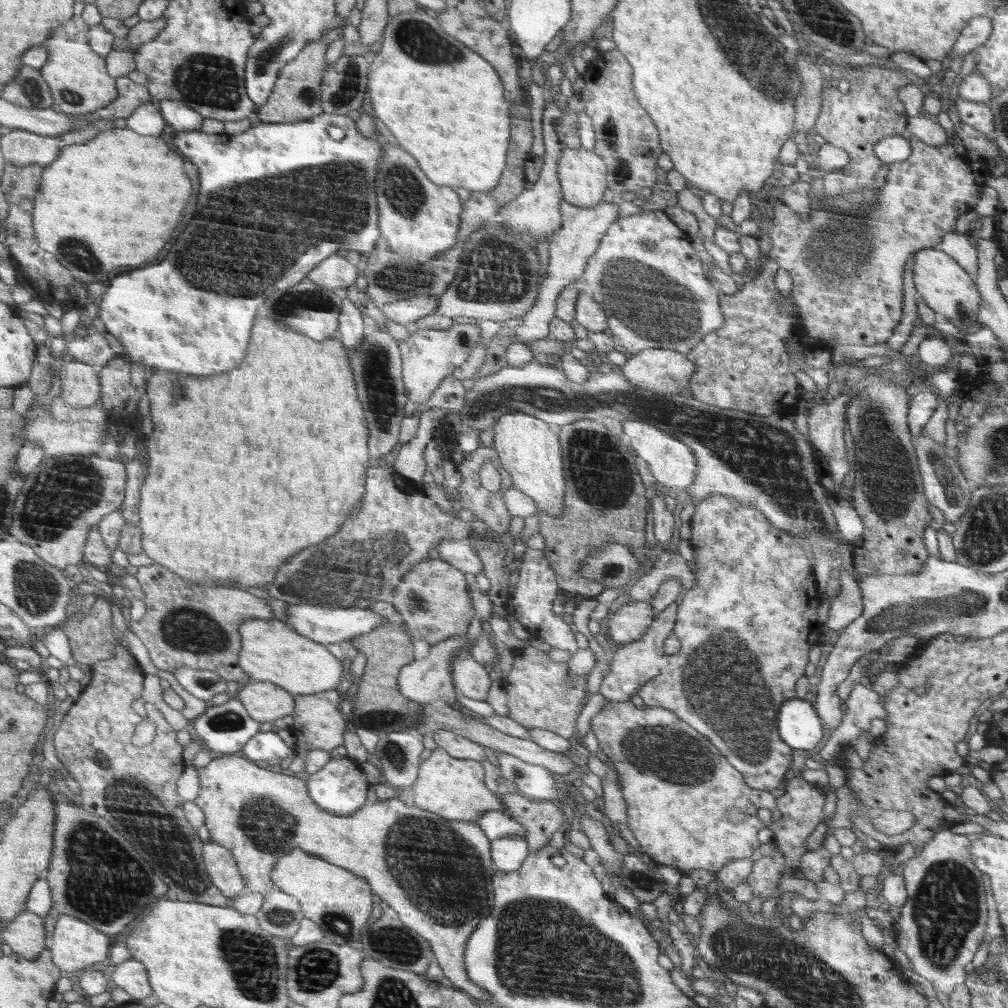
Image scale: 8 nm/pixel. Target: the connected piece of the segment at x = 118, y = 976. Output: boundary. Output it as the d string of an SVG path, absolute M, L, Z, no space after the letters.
M132 957L117 965L112 977L115 984L127 991L135 1002L155 995L148 967L137 958Z

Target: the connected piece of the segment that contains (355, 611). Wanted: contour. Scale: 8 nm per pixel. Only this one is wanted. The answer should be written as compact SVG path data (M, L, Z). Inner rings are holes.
M292 604L286 608L288 611L288 625L293 627L298 634L305 635L306 638L320 642L322 645L344 642L368 634L375 626L388 622L394 622L390 617L384 617L372 612L369 608L333 608L328 606L310 606L310 604Z

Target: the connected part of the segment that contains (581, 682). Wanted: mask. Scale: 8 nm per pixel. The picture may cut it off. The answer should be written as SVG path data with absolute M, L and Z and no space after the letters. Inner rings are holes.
M536 643L515 650L512 670L501 680L503 694L508 696L507 716L526 728L543 728L569 739L576 732L576 718L584 704L587 675L569 678L568 663L551 661L546 653L547 648Z

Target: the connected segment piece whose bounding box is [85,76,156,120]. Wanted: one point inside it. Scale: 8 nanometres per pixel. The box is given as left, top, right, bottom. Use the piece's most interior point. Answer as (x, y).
(132, 95)

